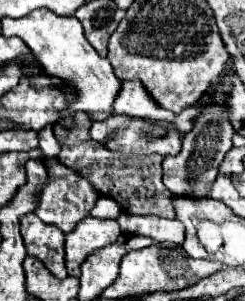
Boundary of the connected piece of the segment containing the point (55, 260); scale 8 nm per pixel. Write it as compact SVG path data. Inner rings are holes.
M36 214L22 216L20 228L26 252L40 258L56 278L66 278L68 272L64 266L64 232L58 226L44 224Z

